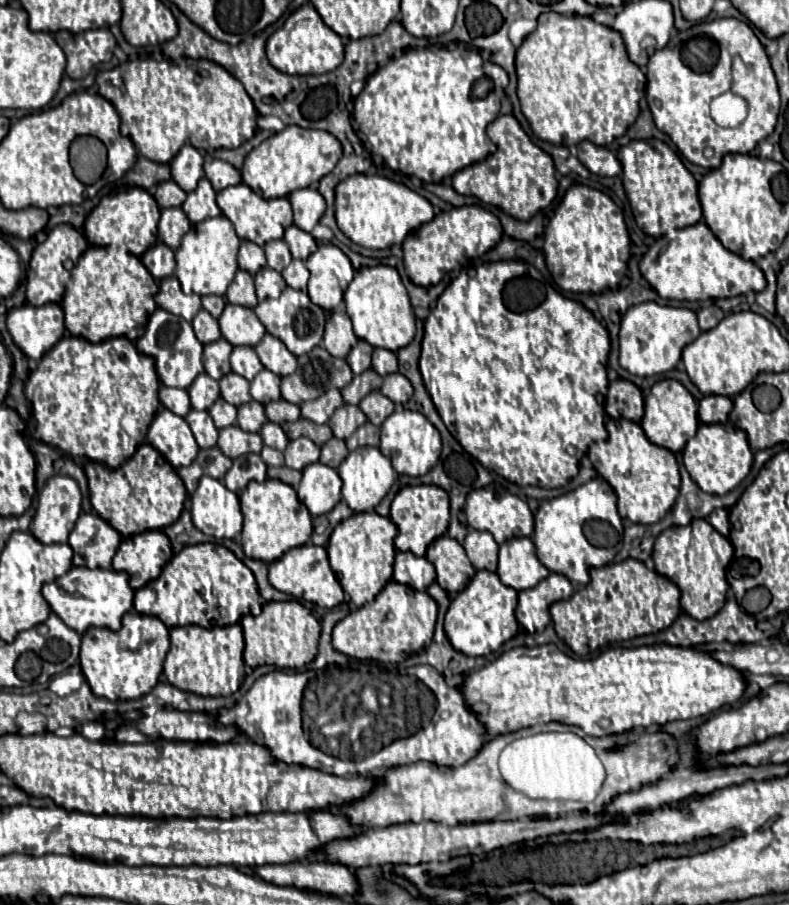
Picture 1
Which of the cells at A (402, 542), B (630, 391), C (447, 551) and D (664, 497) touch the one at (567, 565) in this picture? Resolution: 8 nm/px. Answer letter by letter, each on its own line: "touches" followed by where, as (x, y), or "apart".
A: apart
B: apart
C: apart
D: touches (615, 493)

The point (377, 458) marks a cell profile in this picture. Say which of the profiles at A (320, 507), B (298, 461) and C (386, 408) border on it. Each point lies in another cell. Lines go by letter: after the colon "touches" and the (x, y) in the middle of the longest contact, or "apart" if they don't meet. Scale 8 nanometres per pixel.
A: touches (341, 484)
B: apart
C: apart

